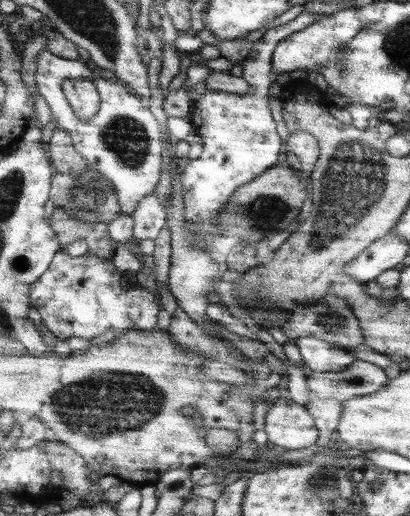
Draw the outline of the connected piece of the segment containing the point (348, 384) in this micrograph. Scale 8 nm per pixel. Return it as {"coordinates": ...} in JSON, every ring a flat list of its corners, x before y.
{"coordinates":[[357,359,342,370,310,372,305,381,309,393,318,399,336,399,342,402,351,397,376,393,386,383,388,378,380,367]]}

